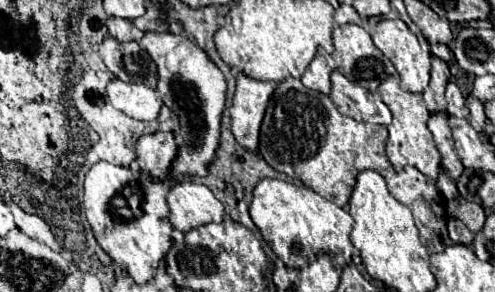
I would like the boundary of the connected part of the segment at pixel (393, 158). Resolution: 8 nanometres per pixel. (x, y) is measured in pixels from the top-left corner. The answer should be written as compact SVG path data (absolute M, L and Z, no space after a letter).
M391 75L387 77L379 87L377 87L383 103L387 103L387 107L393 113L393 123L387 127L389 129L389 139L387 139L387 157L391 161L391 165L395 167L395 171L403 171L407 165L419 169L423 175L437 179L439 177L439 151L431 139L431 131L427 127L429 121L429 111L427 105L423 101L423 97L419 93L409 93L403 91L399 87L399 77Z

